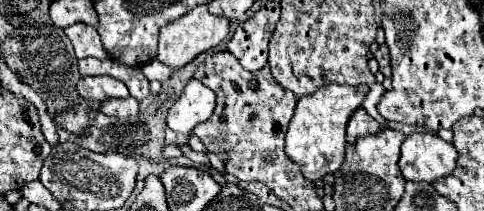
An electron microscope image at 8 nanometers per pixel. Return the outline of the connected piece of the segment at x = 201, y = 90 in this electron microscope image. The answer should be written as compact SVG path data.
M190 80L182 90L178 102L168 110L168 128L178 134L190 134L196 124L202 124L212 116L216 96L200 80Z

